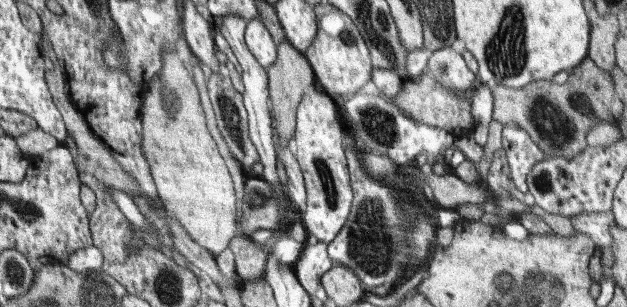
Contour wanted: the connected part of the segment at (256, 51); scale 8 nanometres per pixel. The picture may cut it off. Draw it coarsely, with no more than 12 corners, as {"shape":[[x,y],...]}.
{"shape":[[260,18],[248,21],[244,40],[263,69],[279,57],[278,45]]}

